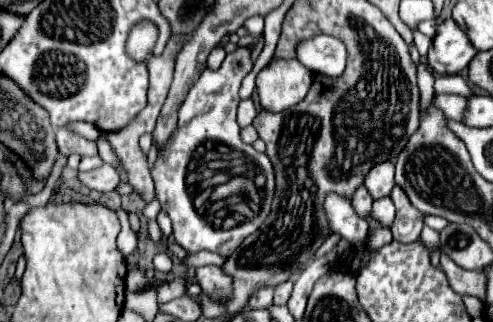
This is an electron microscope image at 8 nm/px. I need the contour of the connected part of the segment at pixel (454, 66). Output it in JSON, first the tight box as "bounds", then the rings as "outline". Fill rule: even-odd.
{"bounds":[428,18,476,74],"outline":[[[450,18],[444,20],[436,30],[436,36],[428,50],[428,66],[438,74],[458,74],[470,64],[474,56],[476,48]]]}

